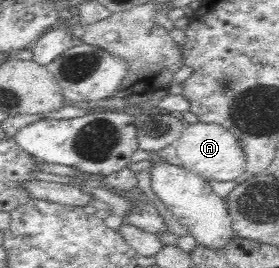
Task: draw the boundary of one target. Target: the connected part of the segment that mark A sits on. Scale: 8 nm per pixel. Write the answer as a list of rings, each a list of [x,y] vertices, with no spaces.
[[[194,123],[184,129],[182,137],[174,144],[180,168],[211,181],[234,181],[246,171],[247,161],[240,141],[223,126]]]

